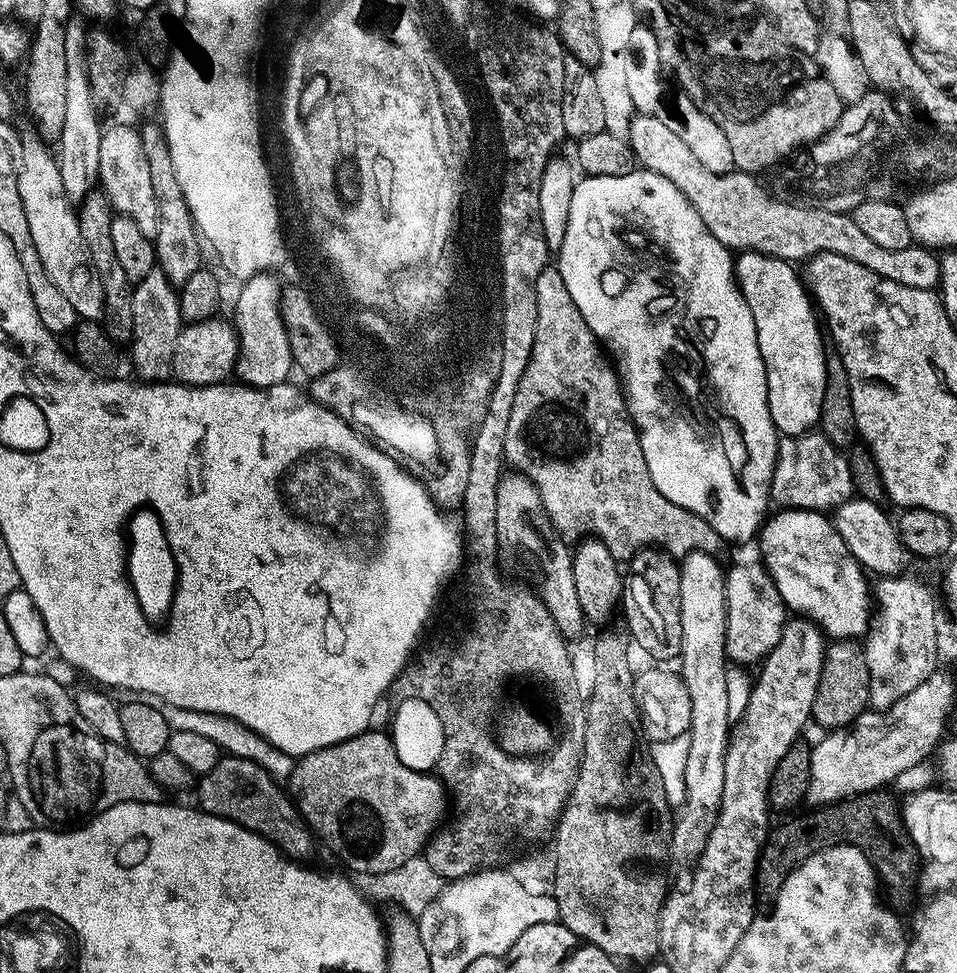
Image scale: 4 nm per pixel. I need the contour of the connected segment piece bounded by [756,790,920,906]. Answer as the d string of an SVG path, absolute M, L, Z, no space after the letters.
M884 790L866 792L863 796L854 796L834 804L817 807L815 810L808 810L812 812L806 813L805 816L793 815L788 818L793 820L788 820L777 828L775 825L764 840L756 863L757 901L764 906L772 905L778 890L782 890L782 882L786 882L788 875L802 861L818 854L820 849L835 844L865 842L864 840L872 840L877 836L884 844L874 845L870 848L870 852L878 861L878 872L882 877L883 887L892 888L886 892L887 899L893 905L906 903L912 896L911 888L915 889L918 884L920 855L916 852L908 831L904 829L904 821L898 811L898 800L895 800L897 797L887 796L886 793L887 791Z

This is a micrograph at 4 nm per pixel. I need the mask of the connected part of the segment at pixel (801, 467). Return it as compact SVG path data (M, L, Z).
M819 430L803 432L801 436L785 436L778 446L772 475L771 499L780 508L797 508L811 512L831 513L854 496L847 455L835 448Z

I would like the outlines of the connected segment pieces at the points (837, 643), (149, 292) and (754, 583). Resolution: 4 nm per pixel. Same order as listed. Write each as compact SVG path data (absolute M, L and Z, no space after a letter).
M832 640L824 650L822 678L814 694L812 720L824 730L847 728L869 707L870 670L866 670L863 647L856 640Z
M158 270L146 274L146 278L135 281L132 290L132 368L136 371L135 379L149 384L167 381L172 376L172 358L174 342L182 327L180 319L180 297L177 289Z
M763 563L736 564L727 569L724 578L726 590L726 650L725 657L736 666L759 665L765 656L778 646L782 630L790 613L778 594L778 586L764 569Z

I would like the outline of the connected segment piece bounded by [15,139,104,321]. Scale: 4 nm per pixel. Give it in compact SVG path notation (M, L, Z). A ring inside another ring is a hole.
M28 140L18 148L15 161L18 198L22 200L22 210L26 210L26 223L30 225L30 238L34 238L34 250L38 250L38 258L42 258L42 266L50 282L54 282L54 286L58 286L58 294L63 294L70 306L74 306L77 317L99 321L104 315L104 295L88 260L82 230L78 230L73 201L68 200L62 190L62 176L58 174L53 153L49 149L47 152L45 143L34 140Z

